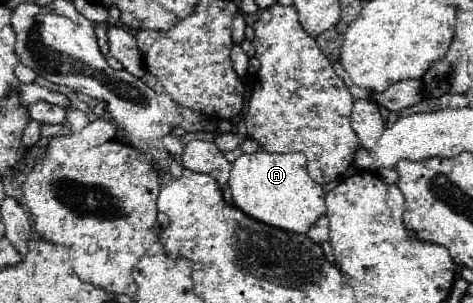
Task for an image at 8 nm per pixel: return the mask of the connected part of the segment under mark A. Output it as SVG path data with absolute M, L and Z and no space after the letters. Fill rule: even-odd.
M258 150L234 160L228 188L234 204L252 218L290 232L308 232L324 214L324 190L306 172L306 156L300 152L272 154Z

